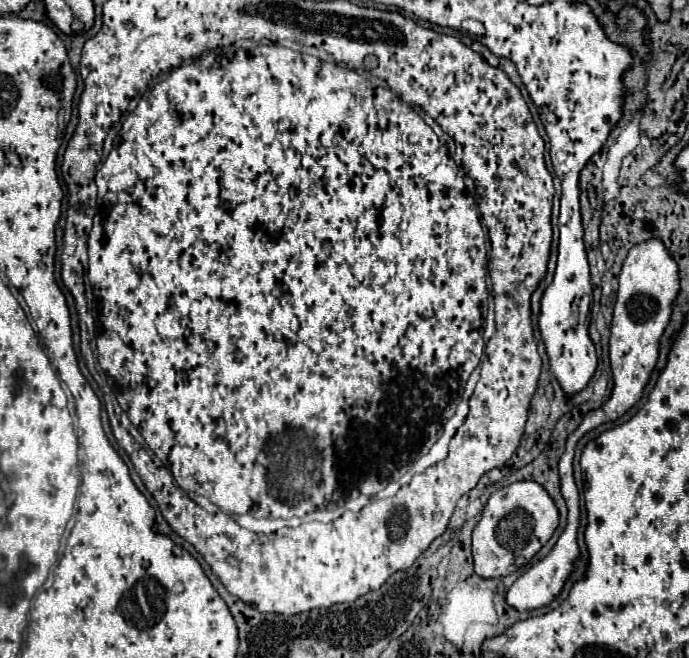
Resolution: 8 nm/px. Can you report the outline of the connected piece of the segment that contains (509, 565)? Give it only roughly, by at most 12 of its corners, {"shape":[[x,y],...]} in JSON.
{"shape":[[535,481],[497,489],[473,529],[475,573],[505,577],[553,535]]}

